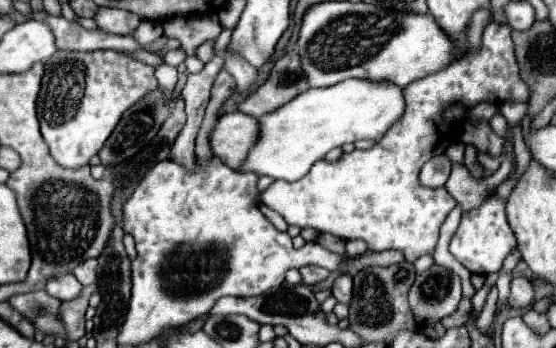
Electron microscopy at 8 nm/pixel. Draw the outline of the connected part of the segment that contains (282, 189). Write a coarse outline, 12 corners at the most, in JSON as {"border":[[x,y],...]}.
{"border":[[511,29],[403,89],[373,149],[319,159],[261,201],[407,261],[457,205],[419,183],[453,101],[527,101]]}

